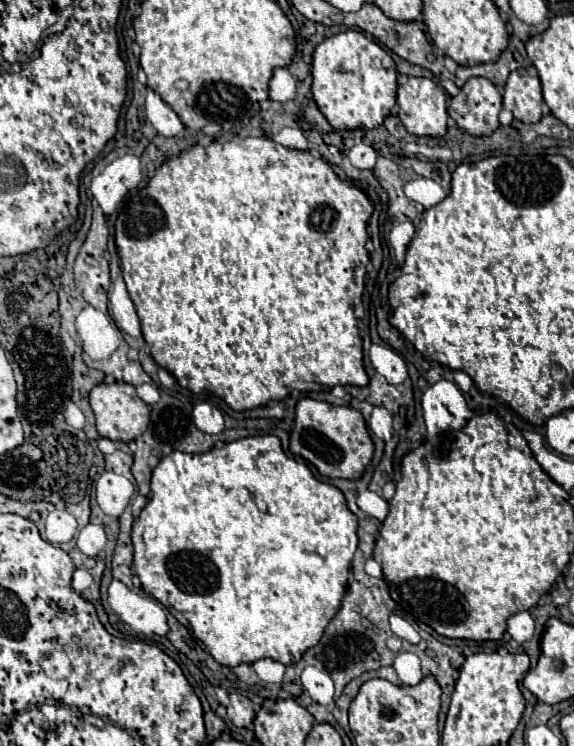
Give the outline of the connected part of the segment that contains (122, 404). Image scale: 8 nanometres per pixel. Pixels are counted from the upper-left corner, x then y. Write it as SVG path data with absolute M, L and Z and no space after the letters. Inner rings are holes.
M113 382L113 384L95 386L89 394L89 402L91 402L91 408L97 418L97 432L103 438L109 438L113 442L117 442L117 440L131 442L137 436L141 436L145 432L145 428L149 426L149 414L151 414L149 404L145 404L137 396L135 386L131 386L127 382Z

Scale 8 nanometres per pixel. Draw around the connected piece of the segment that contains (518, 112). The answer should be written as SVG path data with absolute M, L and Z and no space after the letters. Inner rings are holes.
M519 70L509 74L503 94L503 108L511 110L521 122L533 124L543 116L543 94L537 76L521 74Z

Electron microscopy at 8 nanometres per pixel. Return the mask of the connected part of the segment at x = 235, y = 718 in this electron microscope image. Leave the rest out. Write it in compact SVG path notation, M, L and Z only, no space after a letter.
M233 692L231 694L231 704L227 706L227 716L235 726L249 728L251 722L253 722L251 720L251 708L253 708L253 704L251 704L251 700L247 696Z

